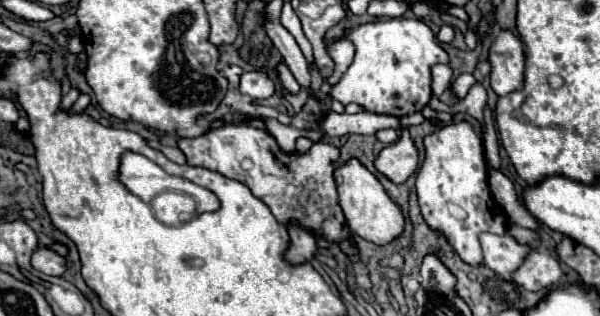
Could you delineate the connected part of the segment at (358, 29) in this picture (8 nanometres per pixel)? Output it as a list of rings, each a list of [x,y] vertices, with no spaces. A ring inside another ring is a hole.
[[[389,18],[389,20],[379,20],[379,22],[367,22],[359,24],[351,30],[345,32],[345,38],[349,38],[355,46],[355,58],[343,78],[331,86],[331,96],[339,100],[341,104],[355,102],[367,112],[377,112],[377,114],[391,114],[391,116],[409,116],[413,112],[421,112],[429,100],[431,100],[431,68],[435,64],[449,64],[449,56],[439,44],[437,36],[433,30],[417,20],[417,18]]]

